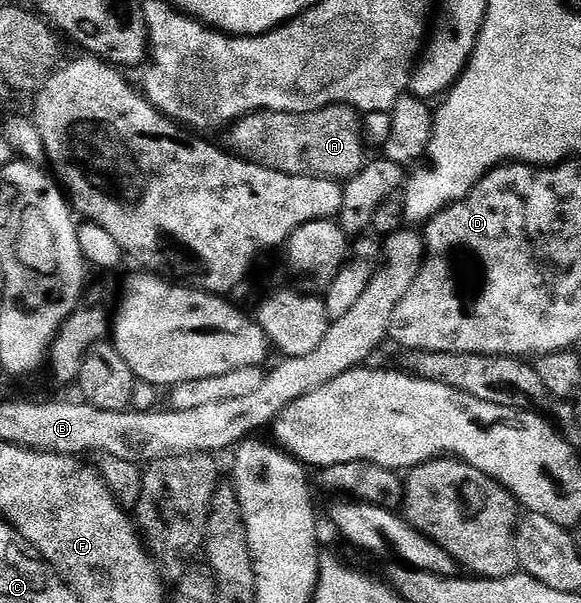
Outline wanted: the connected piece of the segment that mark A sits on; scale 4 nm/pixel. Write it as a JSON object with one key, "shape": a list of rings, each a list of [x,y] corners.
{"shape":[[[330,105],[308,113],[261,111],[239,118],[230,126],[231,145],[245,161],[289,175],[328,177],[346,183],[364,167],[363,125],[360,114],[350,105]]]}

